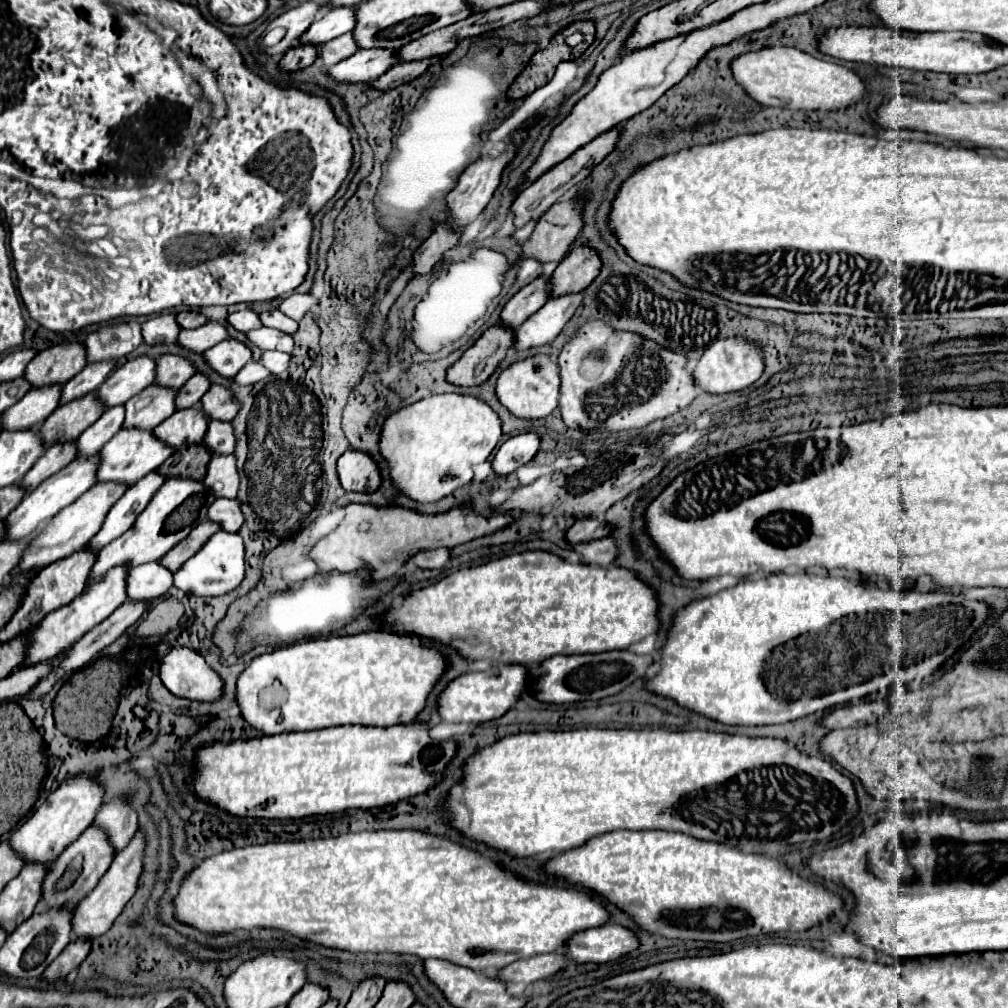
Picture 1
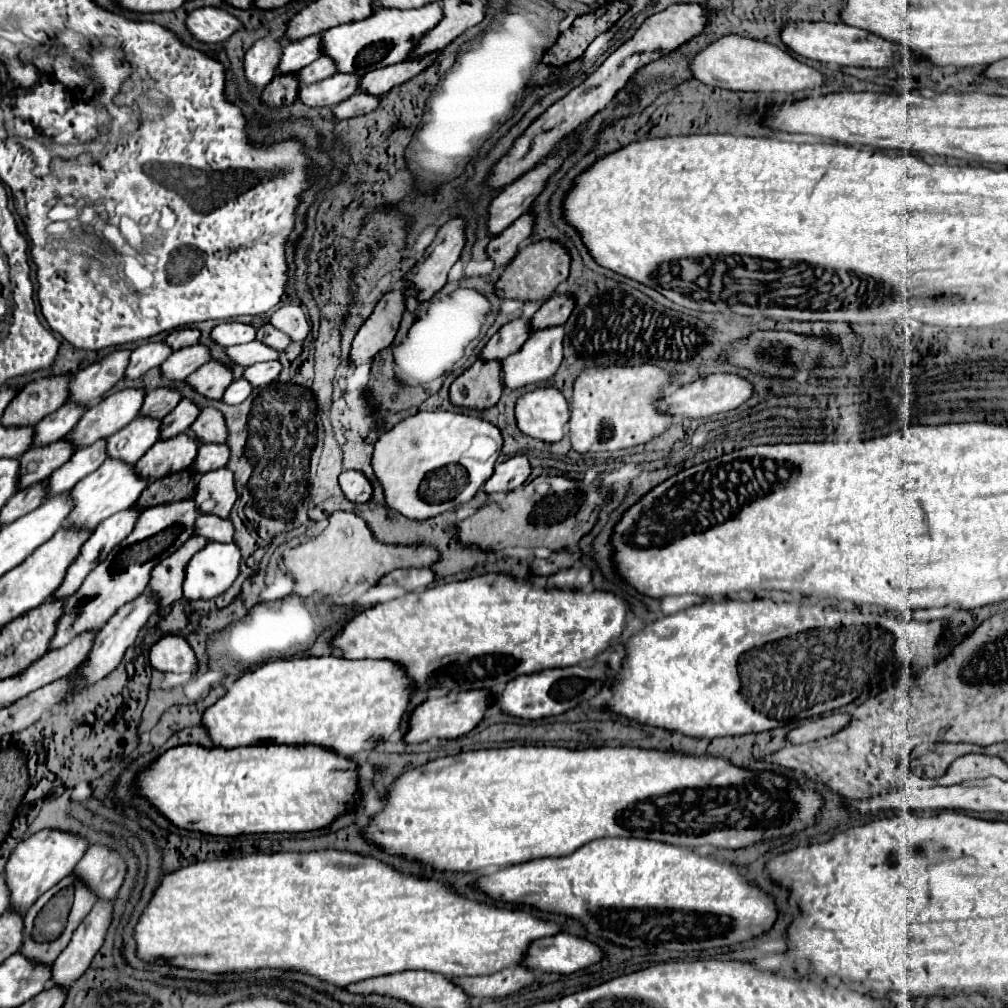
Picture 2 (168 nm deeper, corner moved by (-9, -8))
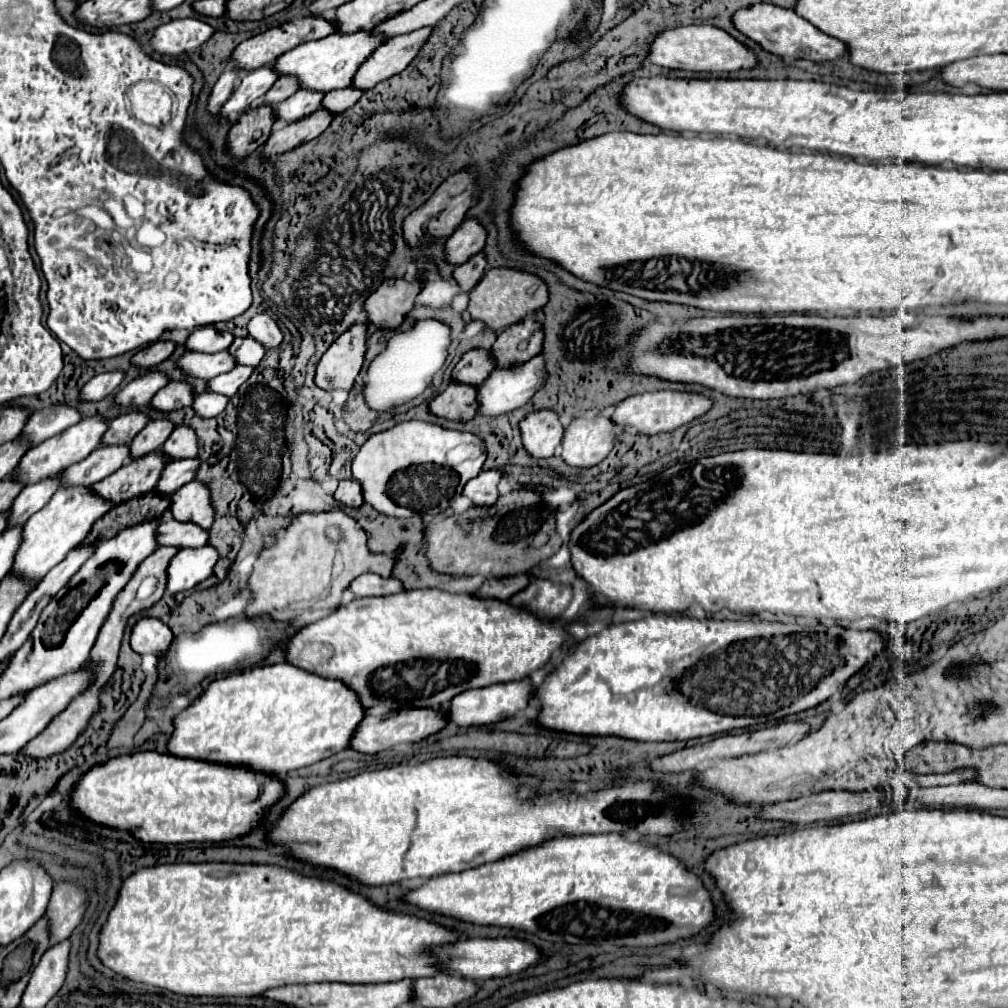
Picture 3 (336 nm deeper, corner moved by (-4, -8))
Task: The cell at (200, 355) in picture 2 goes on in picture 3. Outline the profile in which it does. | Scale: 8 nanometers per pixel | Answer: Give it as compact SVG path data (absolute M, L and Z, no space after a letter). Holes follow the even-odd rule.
M156 368L148 370L146 374L134 378L128 386L124 386L118 394L116 394L116 402L120 406L128 406L128 408L146 408L152 400L152 396L164 388L168 384L168 374L160 372Z

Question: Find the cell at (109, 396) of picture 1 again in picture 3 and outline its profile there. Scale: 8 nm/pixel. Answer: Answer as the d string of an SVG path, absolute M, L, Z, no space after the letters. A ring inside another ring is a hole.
M94 414L94 416L86 416L82 418L76 426L64 430L62 434L56 434L48 440L44 440L42 444L38 444L36 448L30 448L28 454L24 454L24 458L20 460L20 464L16 466L16 476L24 482L24 484L32 484L32 482L40 482L76 462L80 462L80 458L86 458L92 450L96 450L102 442L102 436L104 432L108 430L108 424L110 420L100 416L100 414Z

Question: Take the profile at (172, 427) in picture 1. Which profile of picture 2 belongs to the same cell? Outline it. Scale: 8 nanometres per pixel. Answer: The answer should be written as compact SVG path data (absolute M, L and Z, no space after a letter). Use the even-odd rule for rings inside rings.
M189 434L159 440L157 446L151 446L149 452L145 452L143 458L137 460L137 474L145 476L151 482L153 478L165 478L165 474L187 470L197 456L197 448L197 440Z

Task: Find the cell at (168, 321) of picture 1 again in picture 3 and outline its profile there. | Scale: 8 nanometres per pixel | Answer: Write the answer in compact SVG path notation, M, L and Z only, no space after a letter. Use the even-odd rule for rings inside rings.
M112 370L112 372L102 372L94 376L80 392L80 400L102 400L108 394L112 394L120 382L124 380L126 372L124 370Z

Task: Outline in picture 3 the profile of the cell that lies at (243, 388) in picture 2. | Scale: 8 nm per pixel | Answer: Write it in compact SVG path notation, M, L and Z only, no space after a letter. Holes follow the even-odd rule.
M204 392L200 396L196 396L194 400L194 410L196 414L204 416L204 418L212 418L212 416L218 416L224 412L224 408L228 406L230 398L224 396L224 394L218 394L218 392Z

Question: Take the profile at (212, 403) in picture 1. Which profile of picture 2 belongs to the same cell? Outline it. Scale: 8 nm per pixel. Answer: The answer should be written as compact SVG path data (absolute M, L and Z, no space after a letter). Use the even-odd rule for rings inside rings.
M203 408L193 426L189 428L193 438L199 438L201 444L223 444L227 440L227 426L221 418L221 412L215 408Z

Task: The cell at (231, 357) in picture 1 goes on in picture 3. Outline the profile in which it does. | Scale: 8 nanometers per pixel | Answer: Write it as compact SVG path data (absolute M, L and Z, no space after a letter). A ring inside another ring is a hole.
M172 380L152 398L150 404L156 410L170 412L176 408L192 406L192 402L194 402L194 386L188 380Z

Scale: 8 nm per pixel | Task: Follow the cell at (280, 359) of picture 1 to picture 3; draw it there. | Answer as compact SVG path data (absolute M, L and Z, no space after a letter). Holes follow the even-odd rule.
M236 366L234 370L224 372L224 374L216 376L216 378L212 378L208 382L208 390L232 398L238 392L238 388L252 376L252 372L254 372L252 366Z

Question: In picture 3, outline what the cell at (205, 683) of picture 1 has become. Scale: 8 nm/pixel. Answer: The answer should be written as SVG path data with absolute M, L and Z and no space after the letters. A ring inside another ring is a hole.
M142 618L132 630L130 646L138 654L154 654L156 658L164 658L170 650L172 640L172 630L162 620Z

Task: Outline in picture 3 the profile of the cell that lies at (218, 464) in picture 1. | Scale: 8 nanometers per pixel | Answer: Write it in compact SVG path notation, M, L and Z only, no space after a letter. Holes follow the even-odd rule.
M192 480L172 494L172 516L180 522L196 522L198 526L212 526L214 506L208 484Z

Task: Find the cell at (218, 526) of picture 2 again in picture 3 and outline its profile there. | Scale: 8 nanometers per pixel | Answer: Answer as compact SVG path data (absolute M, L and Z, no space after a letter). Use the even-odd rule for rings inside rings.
M164 514L164 522L160 522L160 544L176 546L176 548L200 548L208 544L210 532L200 528L194 522L178 522L170 514Z

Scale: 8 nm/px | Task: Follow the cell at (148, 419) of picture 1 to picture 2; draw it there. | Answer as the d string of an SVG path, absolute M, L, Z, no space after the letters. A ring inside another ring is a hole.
M137 416L129 426L125 426L125 430L107 438L107 456L135 464L137 458L141 458L159 440L159 426L159 420Z

